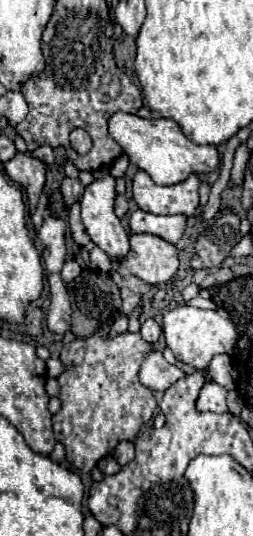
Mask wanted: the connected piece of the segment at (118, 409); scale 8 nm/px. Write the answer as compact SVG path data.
M96 331L94 335L86 339L74 339L62 347L60 361L64 365L64 371L58 375L60 385L60 401L62 409L52 417L54 423L54 435L60 443L66 445L66 461L76 467L82 473L90 473L98 461L106 455L114 453L114 447L118 441L128 439L132 441L140 427L148 423L154 417L154 411L158 407L154 395L150 389L146 389L138 381L138 369L144 361L144 357L154 349L152 343L144 341L140 333L120 333L116 337L108 337L106 331Z

